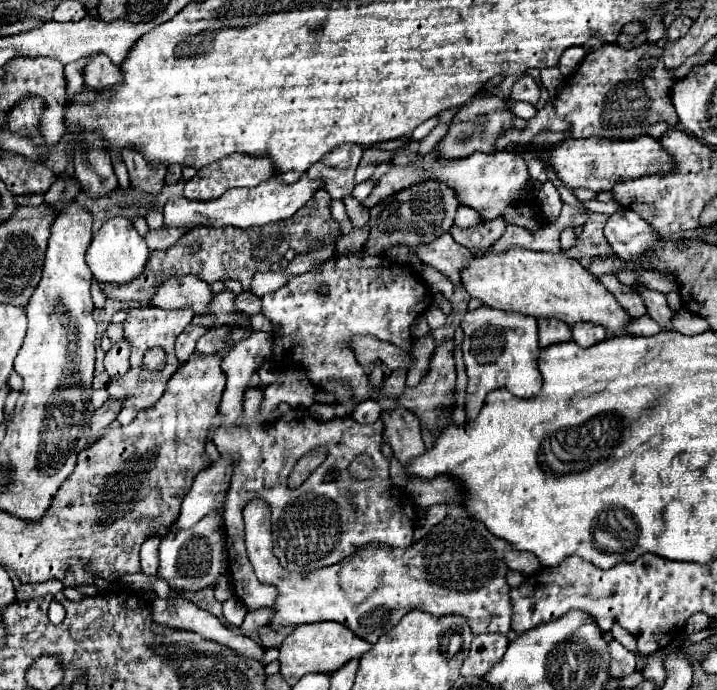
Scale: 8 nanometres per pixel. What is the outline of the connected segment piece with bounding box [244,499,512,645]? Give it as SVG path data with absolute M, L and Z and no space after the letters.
M252 499L244 507L244 523L246 551L256 577L278 589L276 615L270 621L276 629L284 625L336 621L374 645L406 613L426 611L434 617L462 615L474 635L512 633L512 601L506 581L510 569L504 561L510 545L492 535L482 521L470 517L464 507L450 505L446 519L406 549L364 547L338 565L310 573L288 573L276 561L272 553L270 507L262 499Z

